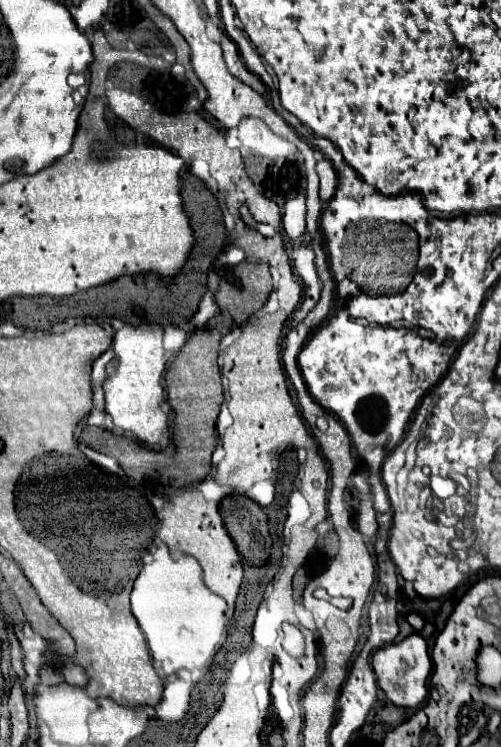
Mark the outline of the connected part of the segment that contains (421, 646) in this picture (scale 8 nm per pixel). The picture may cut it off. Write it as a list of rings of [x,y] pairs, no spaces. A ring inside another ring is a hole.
[[[411,634],[403,642],[389,644],[387,648],[381,648],[379,652],[375,652],[373,654],[373,668],[375,668],[375,674],[377,674],[379,688],[387,694],[387,698],[395,706],[419,708],[419,706],[425,704],[427,694],[429,694],[427,678],[429,678],[429,672],[431,672],[431,660],[429,660],[429,654],[427,654],[427,642],[419,634]],[[385,654],[393,654],[393,660],[387,660]]]

